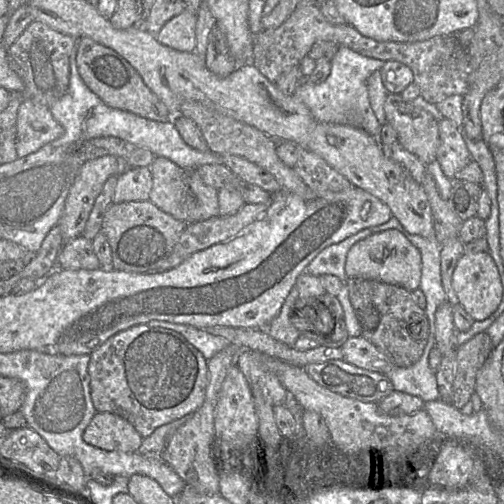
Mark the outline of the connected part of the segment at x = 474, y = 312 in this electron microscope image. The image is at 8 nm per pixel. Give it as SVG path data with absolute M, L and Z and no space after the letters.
M465 252L458 260L453 272L452 286L459 304L475 321L482 321L492 315L502 300L501 277L493 258L488 252Z

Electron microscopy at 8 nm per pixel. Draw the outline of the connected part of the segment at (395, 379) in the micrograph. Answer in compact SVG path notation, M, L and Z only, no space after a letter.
M434 324L434 330L429 330L427 343L419 360L415 364L409 367L395 366L386 375L391 381L394 390L402 391L417 396L421 398L423 402L439 399L439 392L438 392L437 381L435 376L436 371L431 370L428 362L429 353L431 351L430 348L433 348L434 346L435 346L435 324Z

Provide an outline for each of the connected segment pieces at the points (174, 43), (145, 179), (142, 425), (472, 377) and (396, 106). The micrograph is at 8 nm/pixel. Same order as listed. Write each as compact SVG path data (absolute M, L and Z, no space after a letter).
M184 9L164 24L155 36L157 41L179 52L192 53L196 48L197 12Z
M149 167L129 168L118 176L112 202L118 204L149 200L152 184L152 174Z
M147 324L134 325L106 340L90 355L90 394L96 412L110 412L129 421L145 438L164 424L192 415L203 403L209 381L207 359L180 333Z
M486 331L456 347L457 366L452 386L452 405L461 409L475 392L476 375L493 350Z
M389 93L384 103L386 122L391 124L397 132L398 142L409 152L416 155L425 165L436 161L439 147L438 121L427 111L405 101L400 94Z

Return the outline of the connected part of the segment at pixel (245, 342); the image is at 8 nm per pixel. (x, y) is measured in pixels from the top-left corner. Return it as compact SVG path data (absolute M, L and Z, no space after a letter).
M213 326L209 328L201 328L205 329L211 334L222 336L226 338L230 343L239 345L243 347L244 349L250 349L259 353L262 353L264 355L269 355L272 357L276 357L280 360L283 360L289 364L296 365L296 366L302 366L305 367L307 364L310 363L318 363L318 362L324 362L327 360L332 360L332 359L343 359L343 352L341 347L334 347L334 346L329 346L329 345L317 345L313 348L307 349L307 350L297 350L293 346L288 346L273 337L263 328L249 328L249 327L230 327L230 326Z

